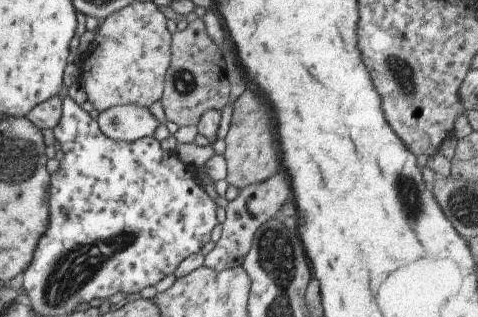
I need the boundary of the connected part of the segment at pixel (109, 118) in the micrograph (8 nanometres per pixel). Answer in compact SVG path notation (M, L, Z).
M123 104L100 112L97 125L106 137L132 143L144 137L153 137L161 124L150 109L137 104Z

